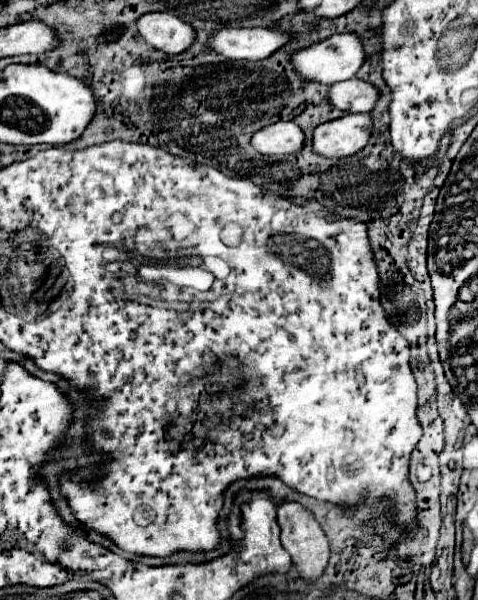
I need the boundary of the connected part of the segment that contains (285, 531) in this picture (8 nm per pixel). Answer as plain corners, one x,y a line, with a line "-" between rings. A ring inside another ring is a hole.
285,502
283,506
277,508
277,522
281,526
281,544
291,554
299,576
307,582
315,582
319,576
323,576
329,560
329,542
319,522
313,518
309,510
295,502

